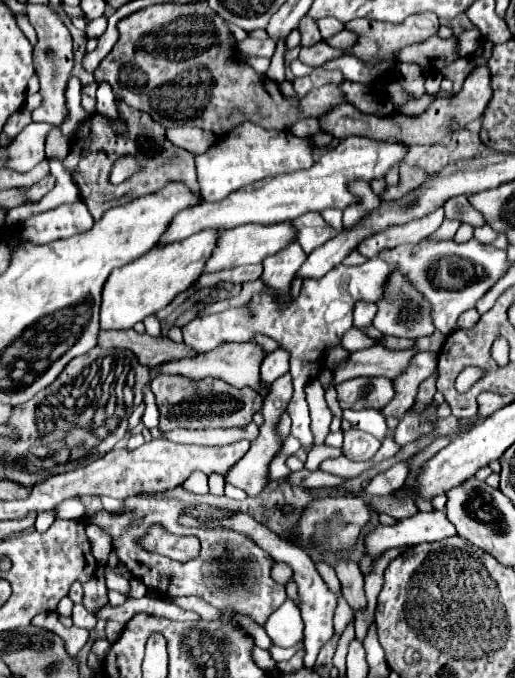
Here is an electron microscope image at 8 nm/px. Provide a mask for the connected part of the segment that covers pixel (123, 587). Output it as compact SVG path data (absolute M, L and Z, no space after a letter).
M107 574L107 586L109 590L119 590L125 598L129 598L129 582L123 576L117 574Z

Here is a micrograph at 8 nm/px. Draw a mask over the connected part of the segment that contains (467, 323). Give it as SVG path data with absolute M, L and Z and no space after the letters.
M475 308L465 311L457 320L458 327L463 329L472 328L479 321L480 317L481 315Z

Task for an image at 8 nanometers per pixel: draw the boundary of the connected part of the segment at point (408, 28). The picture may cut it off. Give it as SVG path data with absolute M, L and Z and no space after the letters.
M421 12L421 14L413 14L409 18L405 18L401 24L385 24L385 22L375 22L375 20L353 20L349 22L345 28L353 28L353 32L361 32L361 44L357 44L357 48L353 48L353 52L345 52L345 54L355 54L367 62L377 62L381 58L393 58L393 52L397 52L397 48L405 48L409 44L427 40L429 36L437 34L439 30L439 18L433 12Z

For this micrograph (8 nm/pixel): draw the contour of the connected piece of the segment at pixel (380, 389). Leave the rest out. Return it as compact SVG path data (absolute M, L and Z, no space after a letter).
M353 378L337 386L337 400L341 410L381 410L393 398L393 384L389 378Z

